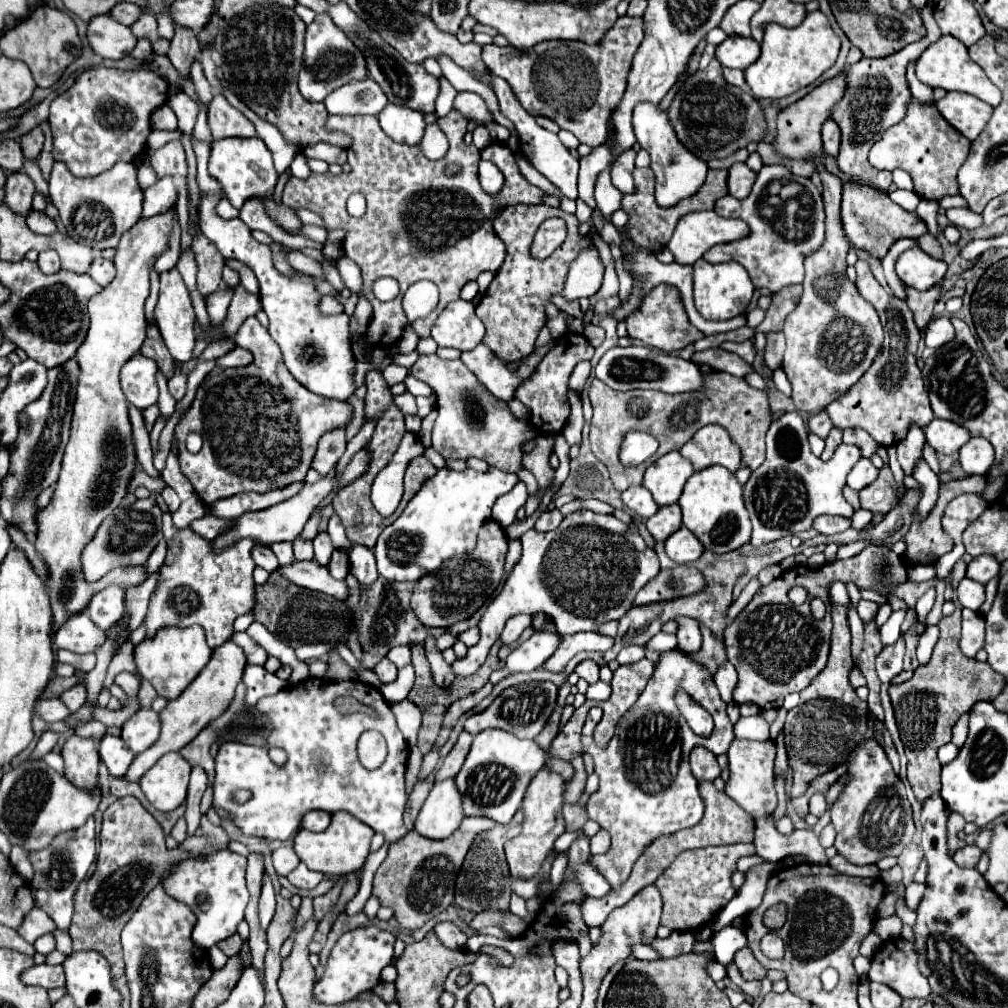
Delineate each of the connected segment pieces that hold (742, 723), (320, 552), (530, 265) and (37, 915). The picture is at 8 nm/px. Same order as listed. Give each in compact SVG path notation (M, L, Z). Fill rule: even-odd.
M761 715L739 717L733 731L737 739L769 739L769 723Z
M325 531L317 533L317 537L313 539L313 545L315 545L315 561L321 565L327 565L331 559L331 553L333 553L331 539L327 539L327 533Z
M513 205L505 207L499 215L503 215L501 223L497 225L497 217L493 221L497 235L507 247L507 257L501 269L495 273L489 289L485 291L481 303L477 305L477 317L485 323L487 333L483 337L483 345L489 347L499 359L505 363L519 361L527 357L535 349L535 339L545 323L545 307L551 303L553 295L563 293L563 283L567 279L569 263L587 247L587 235L579 233L579 223L575 215L569 215L557 207L547 205ZM551 217L563 217L567 223L567 241L549 255L547 259L535 259L531 255L531 243L539 229L539 225Z
M33 909L33 911L27 913L25 921L21 923L21 927L19 927L17 931L19 931L19 935L21 935L25 941L33 943L37 937L41 937L41 935L45 935L45 933L51 933L53 929L55 929L53 919L51 919L45 911Z

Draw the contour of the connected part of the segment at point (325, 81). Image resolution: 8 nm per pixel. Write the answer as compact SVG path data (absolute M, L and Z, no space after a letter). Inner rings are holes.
M319 13L311 25L307 25L305 33L305 53L303 53L303 69L299 73L299 91L307 101L323 101L331 91L349 83L351 79L363 79L365 59L363 53L347 39L347 35L333 23L327 13Z

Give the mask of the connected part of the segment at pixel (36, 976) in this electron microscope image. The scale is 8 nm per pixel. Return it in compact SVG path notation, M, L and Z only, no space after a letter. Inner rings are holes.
M33 965L27 971L23 971L21 979L27 985L39 985L43 989L65 987L65 973L61 965Z

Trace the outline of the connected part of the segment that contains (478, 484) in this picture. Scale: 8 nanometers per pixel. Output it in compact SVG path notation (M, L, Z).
M489 467L485 473L439 469L423 483L397 521L379 535L373 549L379 575L389 581L419 581L423 575L437 571L443 561L453 559L453 555L469 555L475 549L479 527L485 519L491 519L495 499L509 493L517 481L515 473L505 473L497 467Z

